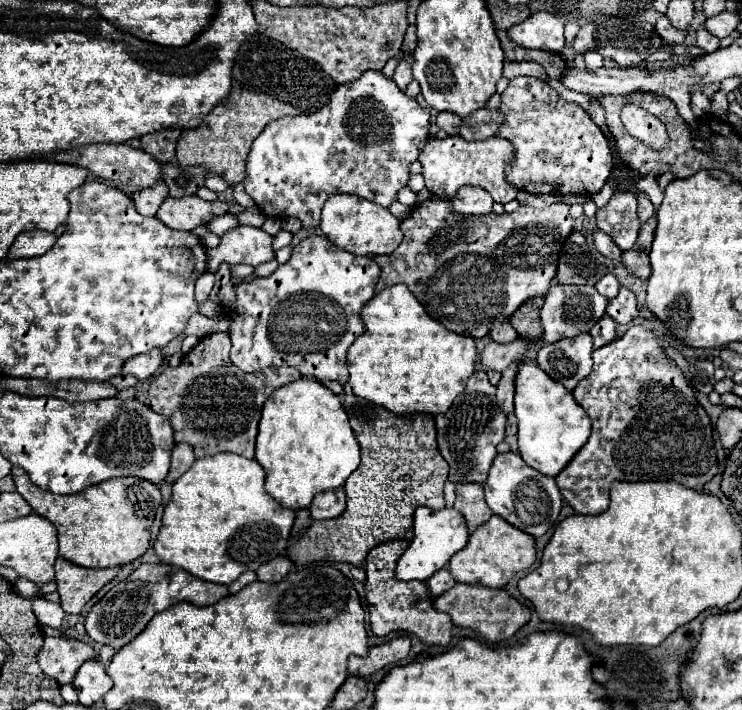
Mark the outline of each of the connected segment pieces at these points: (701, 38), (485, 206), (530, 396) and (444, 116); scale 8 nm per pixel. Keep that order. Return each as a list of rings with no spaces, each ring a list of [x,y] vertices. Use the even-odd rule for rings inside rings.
[[[704,24],[698,26],[696,38],[698,38],[698,46],[700,46],[704,52],[716,52],[716,50],[720,48],[720,40],[718,40],[716,36],[712,36],[710,32],[706,32]]]
[[[464,186],[460,188],[460,192],[456,192],[454,198],[450,198],[450,204],[454,212],[468,216],[468,214],[490,214],[494,202],[488,196],[488,192],[476,186]]]
[[[536,362],[520,364],[514,404],[518,418],[518,454],[530,468],[556,478],[556,474],[562,472],[574,454],[586,444],[590,436],[590,416],[580,408],[574,396],[548,378]]]
[[[440,112],[438,118],[436,118],[436,124],[438,124],[442,130],[446,130],[450,136],[454,136],[454,134],[458,134],[458,128],[460,128],[460,124],[462,124],[462,118],[456,116],[454,112]]]

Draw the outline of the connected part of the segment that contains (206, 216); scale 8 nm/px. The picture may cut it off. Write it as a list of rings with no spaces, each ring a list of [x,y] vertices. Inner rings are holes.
[[[200,196],[166,198],[156,214],[168,228],[174,230],[194,230],[200,224],[210,222],[212,216],[222,216],[228,212],[224,202],[206,202]]]

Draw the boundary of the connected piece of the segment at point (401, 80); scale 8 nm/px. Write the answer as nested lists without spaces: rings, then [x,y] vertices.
[[[404,54],[402,56],[402,60],[396,66],[394,80],[396,80],[396,84],[398,84],[400,90],[404,90],[406,84],[412,80],[412,54]]]

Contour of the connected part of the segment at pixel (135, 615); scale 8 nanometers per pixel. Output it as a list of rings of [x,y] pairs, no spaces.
[[[142,564],[140,568],[136,568],[130,574],[130,578],[126,582],[118,582],[114,588],[110,588],[104,594],[102,600],[98,600],[90,608],[84,626],[86,626],[86,634],[94,642],[108,644],[114,650],[120,650],[122,646],[126,646],[130,640],[134,640],[148,626],[152,616],[166,610],[168,606],[178,604],[178,602],[192,602],[196,606],[210,606],[210,604],[216,604],[218,600],[222,600],[224,596],[228,596],[228,586],[200,580],[186,570],[180,570],[178,566]]]

